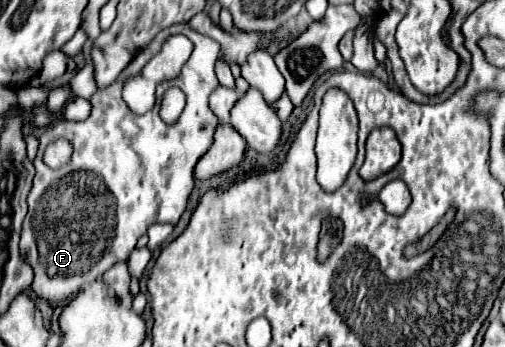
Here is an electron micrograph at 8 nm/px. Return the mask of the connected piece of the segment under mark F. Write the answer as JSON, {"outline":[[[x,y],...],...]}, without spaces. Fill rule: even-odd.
{"outline":[[[189,24],[169,26],[129,62],[109,88],[95,92],[91,100],[93,110],[85,122],[59,120],[39,136],[39,152],[33,162],[37,174],[27,198],[29,212],[23,220],[19,240],[21,258],[35,272],[31,288],[39,298],[51,304],[71,298],[85,284],[101,278],[113,264],[125,262],[149,224],[177,224],[195,186],[193,168],[213,144],[213,134],[219,124],[209,108],[209,94],[219,86],[215,76],[217,56],[219,42],[197,34]],[[173,34],[187,36],[195,46],[193,54],[177,78],[163,80],[157,86],[153,110],[137,116],[121,98],[123,84],[139,74]],[[171,86],[179,86],[187,96],[185,112],[173,126],[159,118],[161,96]],[[57,138],[71,140],[75,152],[69,164],[53,170],[43,164],[43,152],[45,146]]]}

